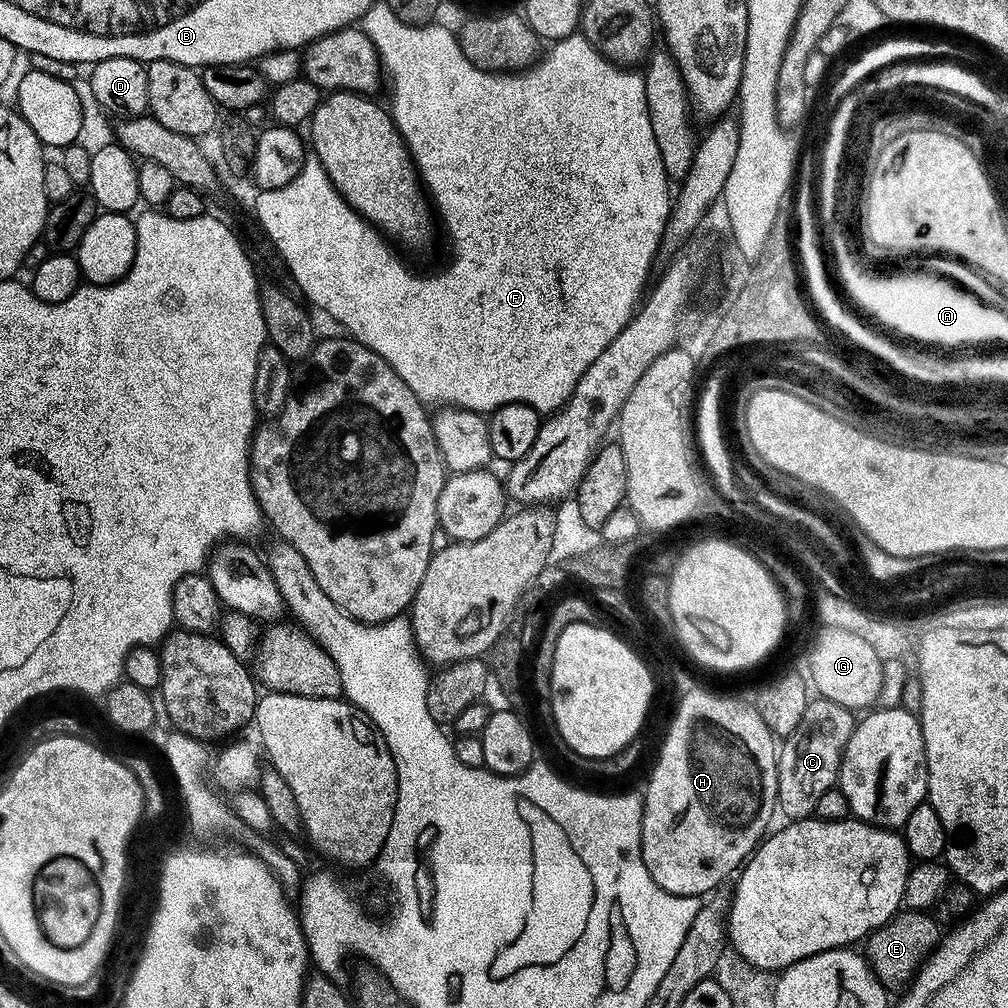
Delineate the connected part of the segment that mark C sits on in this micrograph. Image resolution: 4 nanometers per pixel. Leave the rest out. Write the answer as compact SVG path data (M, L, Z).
M823 698L809 699L806 714L802 714L802 722L798 722L798 730L791 732L783 741L776 757L776 802L781 817L788 816L784 818L792 822L809 819L820 799L831 788L833 791L837 787L842 754L857 723L853 709Z

